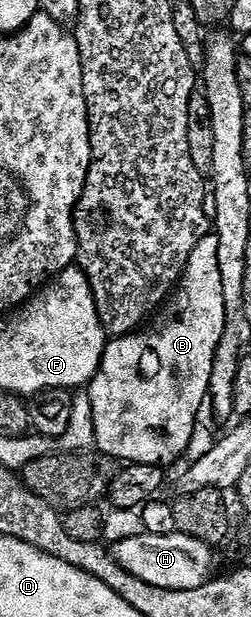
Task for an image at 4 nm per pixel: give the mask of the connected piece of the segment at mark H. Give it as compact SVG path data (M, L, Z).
M140 534L132 540L116 543L112 547L111 553L119 565L127 572L131 572L131 576L139 576L139 580L143 580L155 588L197 590L214 577L214 551L207 544L186 534Z

